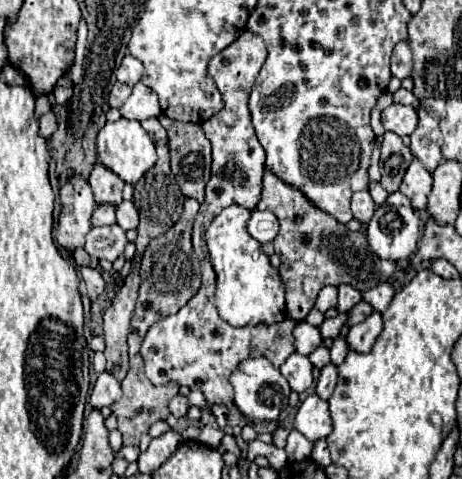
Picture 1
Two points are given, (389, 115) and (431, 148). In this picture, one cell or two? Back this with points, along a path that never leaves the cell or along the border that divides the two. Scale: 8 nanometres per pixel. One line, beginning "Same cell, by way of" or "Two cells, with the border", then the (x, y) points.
Two cells, with the border (410, 135), (415, 131), (415, 128), (417, 128), (417, 124), (419, 121), (416, 108)

